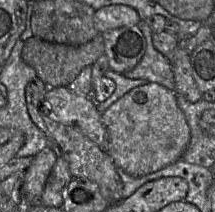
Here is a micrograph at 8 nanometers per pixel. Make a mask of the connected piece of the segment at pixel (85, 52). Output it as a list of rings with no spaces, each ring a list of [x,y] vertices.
[[[99,34],[90,42],[79,46],[51,43],[31,37],[23,41],[21,57],[27,65],[35,70],[37,77],[48,87],[68,87],[82,69],[92,66],[103,54],[104,40],[103,36]]]

